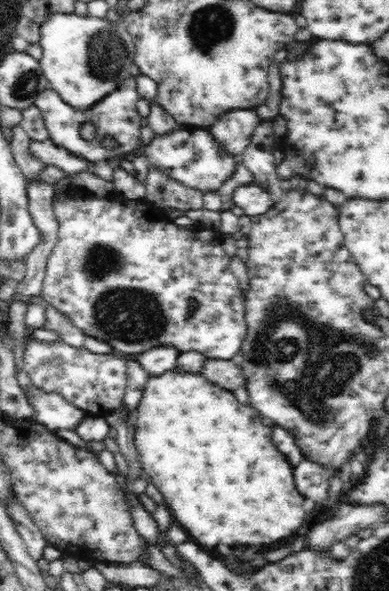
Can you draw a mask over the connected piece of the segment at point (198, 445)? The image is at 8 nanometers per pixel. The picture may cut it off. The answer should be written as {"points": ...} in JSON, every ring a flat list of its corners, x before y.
{"points":[[169,371,164,372,164,376,151,376,148,379,146,392,144,392,144,398,142,398,135,422,136,446,147,480,158,487,164,503,172,510,172,516,175,516,174,521,187,532,189,538,192,536,196,542,210,546,210,548,216,548,220,544,226,544,226,546,268,546,268,544,280,542,280,540,296,534,308,522,308,512,304,508,304,496,296,488,292,464,290,464,288,456,284,456,280,450,276,450,270,436,272,436,272,430,262,424,254,407,238,402,228,390,224,390,216,384,210,384,200,373]]}

